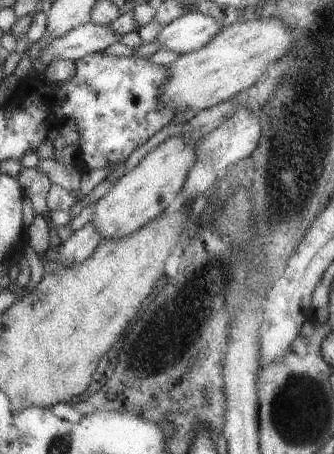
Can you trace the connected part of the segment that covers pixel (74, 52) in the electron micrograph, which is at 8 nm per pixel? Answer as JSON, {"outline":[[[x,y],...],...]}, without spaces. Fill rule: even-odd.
{"outline":[[[88,21],[64,36],[52,39],[39,56],[35,57],[35,61],[39,59],[45,68],[58,59],[74,62],[87,54],[102,52],[109,44],[119,42],[119,38],[121,35],[112,32],[107,26],[91,24]]]}

